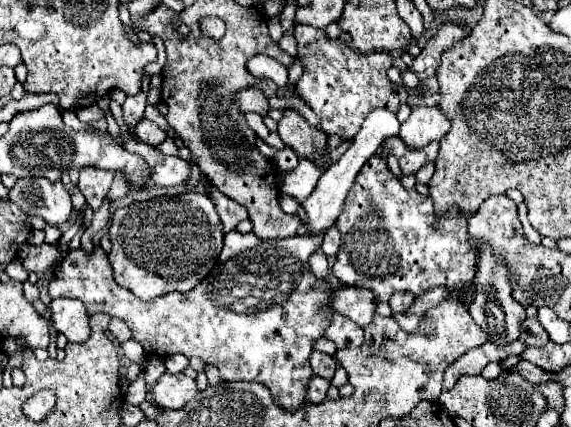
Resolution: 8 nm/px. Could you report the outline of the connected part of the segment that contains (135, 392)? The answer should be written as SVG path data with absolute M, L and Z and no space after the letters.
M140 371L138 377L136 377L136 381L130 383L128 393L126 393L126 399L128 399L132 405L140 407L140 403L142 403L142 391L146 391L146 373L144 373L144 371Z

